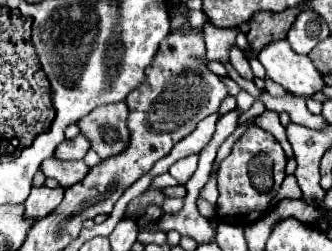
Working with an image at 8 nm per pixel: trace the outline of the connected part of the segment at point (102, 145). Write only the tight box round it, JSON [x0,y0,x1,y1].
[80,101,128,157]

